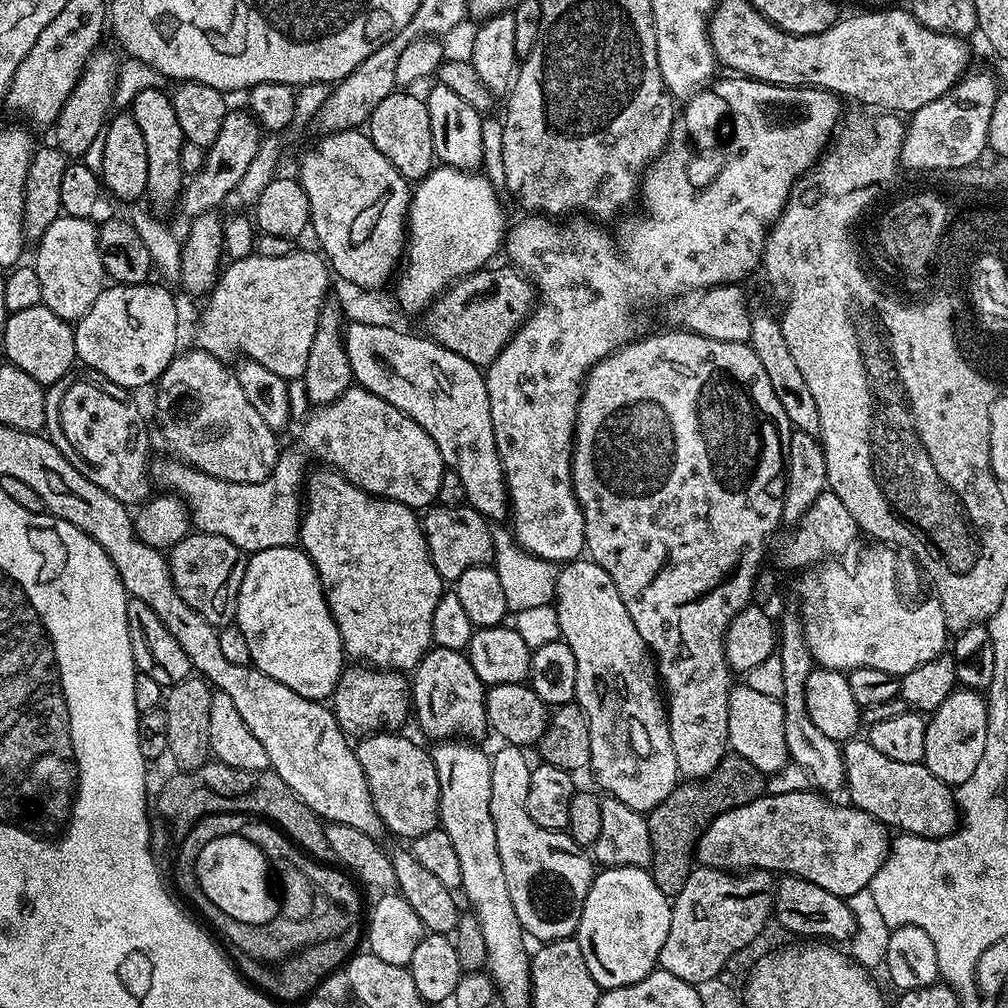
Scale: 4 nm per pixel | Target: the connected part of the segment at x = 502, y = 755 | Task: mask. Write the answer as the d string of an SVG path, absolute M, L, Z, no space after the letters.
M500 746L492 756L490 818L494 818L494 838L498 838L498 858L502 858L514 914L518 914L525 933L536 942L566 940L575 937L578 930L582 906L590 894L594 860L585 845L574 842L567 831L546 830L530 818L526 794L533 765L528 764L524 752L520 746Z

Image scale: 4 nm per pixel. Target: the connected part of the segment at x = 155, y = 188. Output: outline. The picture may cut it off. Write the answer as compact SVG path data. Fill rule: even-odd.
M159 87L142 90L142 94L138 94L132 100L130 111L134 122L138 122L138 130L142 130L142 138L146 142L146 200L156 208L168 208L179 201L180 189L186 183L182 170L182 146L186 141L182 134L182 126L178 126L178 117L174 115L171 95L167 91L160 91Z

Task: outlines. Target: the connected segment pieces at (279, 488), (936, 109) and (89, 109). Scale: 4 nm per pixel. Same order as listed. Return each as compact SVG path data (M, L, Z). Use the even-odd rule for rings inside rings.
M281 451L272 473L262 482L253 484L219 480L179 458L171 459L153 459L150 480L153 485L156 483L160 487L157 489L177 494L184 500L192 517L191 527L195 531L227 538L246 554L271 548L291 548L299 541L302 489L306 484L302 453Z
M965 72L942 98L926 102L922 110L915 112L915 118L907 121L902 142L904 160L907 164L919 165L926 173L973 167L988 148L990 114L994 114L997 95L996 80L990 73ZM928 120L932 120L932 124Z
M100 46L90 54L80 75L80 81L74 86L70 98L66 98L54 125L55 147L59 148L65 156L83 158L94 138L103 133L110 119L110 111L113 109L112 99L116 89L117 71L118 56L115 56L110 49Z

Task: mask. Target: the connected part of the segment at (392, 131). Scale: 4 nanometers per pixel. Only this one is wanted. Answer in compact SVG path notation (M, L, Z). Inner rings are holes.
M394 90L378 106L374 106L372 117L369 118L366 125L367 135L372 137L374 146L382 153L404 175L405 180L409 182L419 182L433 167L434 157L432 154L432 139L430 138L430 114L428 113L427 103L416 96L411 96L411 91Z

